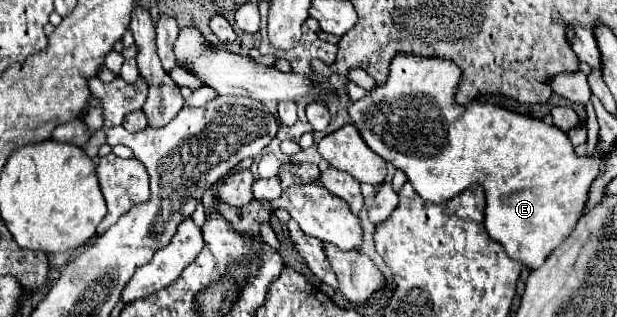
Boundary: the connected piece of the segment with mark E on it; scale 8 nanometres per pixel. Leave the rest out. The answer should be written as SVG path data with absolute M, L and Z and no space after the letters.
M395 56L387 82L353 102L349 106L349 116L367 146L383 160L403 170L421 198L439 204L451 200L475 182L481 184L487 198L487 234L505 248L511 260L521 262L531 270L539 268L539 262L545 262L555 246L565 242L581 218L587 206L589 188L599 176L599 160L593 156L577 156L567 134L543 120L493 104L455 104L453 90L457 88L459 78L461 70L447 58Z

